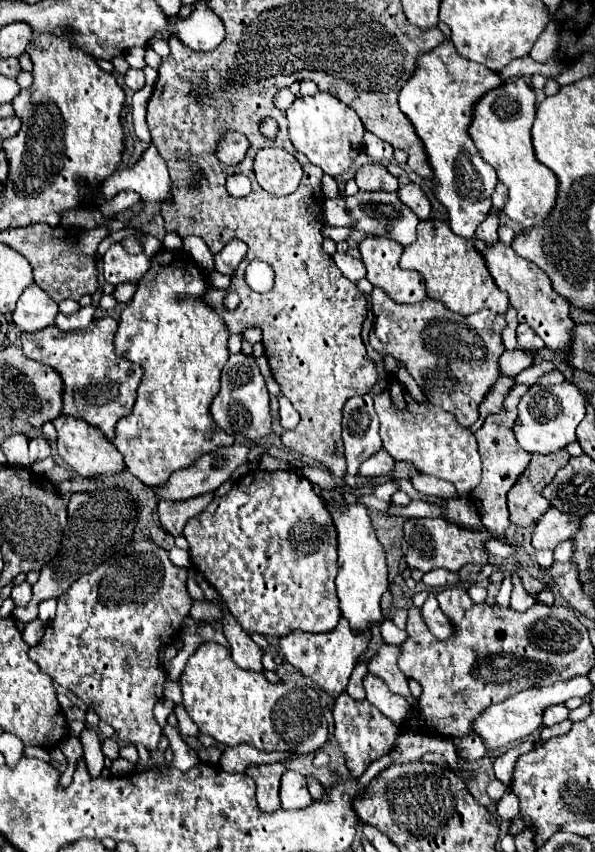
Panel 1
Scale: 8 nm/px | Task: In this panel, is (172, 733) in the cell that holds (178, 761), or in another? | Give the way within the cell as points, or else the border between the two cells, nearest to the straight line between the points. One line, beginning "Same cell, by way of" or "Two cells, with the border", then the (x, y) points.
Same cell, by way of (179, 760)

